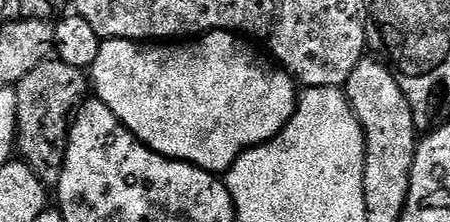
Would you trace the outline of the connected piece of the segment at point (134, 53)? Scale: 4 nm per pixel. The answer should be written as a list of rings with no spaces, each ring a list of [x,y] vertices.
[[[220,29],[214,33],[205,33],[202,37],[190,40],[188,43],[138,43],[135,41],[124,41],[123,39],[102,40],[101,50],[95,59],[91,70],[91,85],[95,90],[96,100],[103,102],[119,120],[126,125],[133,134],[157,153],[164,157],[174,157],[176,161],[189,161],[192,165],[198,165],[201,169],[214,175],[224,174],[230,167],[241,158],[242,153],[248,149],[254,149],[257,145],[263,145],[279,136],[285,125],[295,115],[299,102],[299,85],[284,69],[265,66],[266,58],[257,57],[257,53],[249,45],[250,42],[244,36],[236,33],[228,33],[226,29]]]

